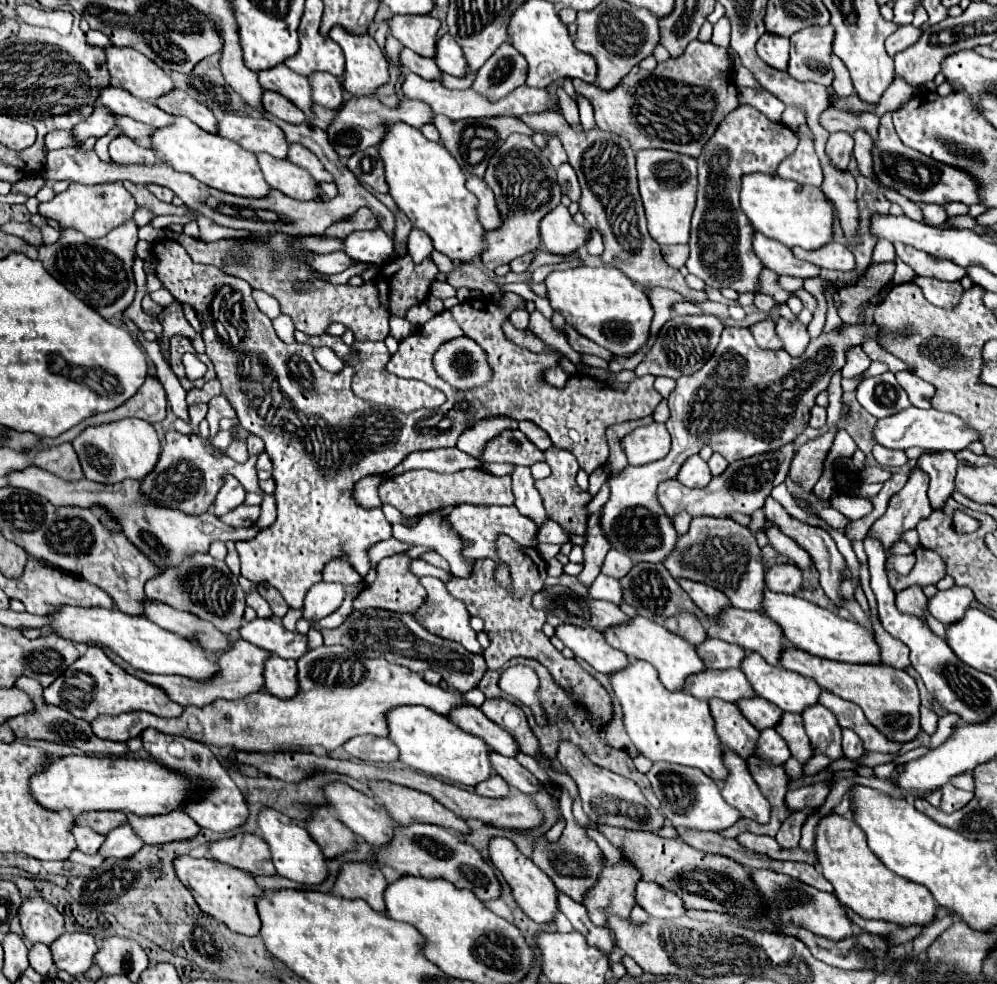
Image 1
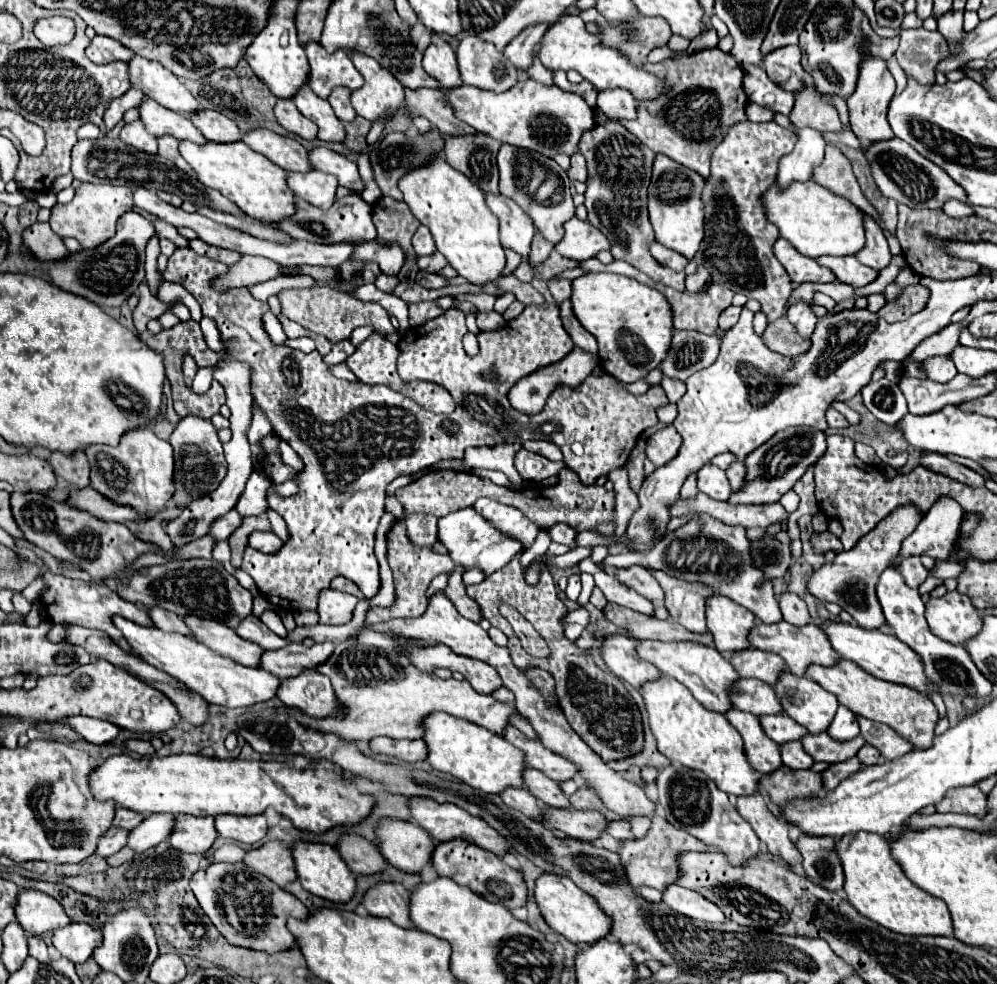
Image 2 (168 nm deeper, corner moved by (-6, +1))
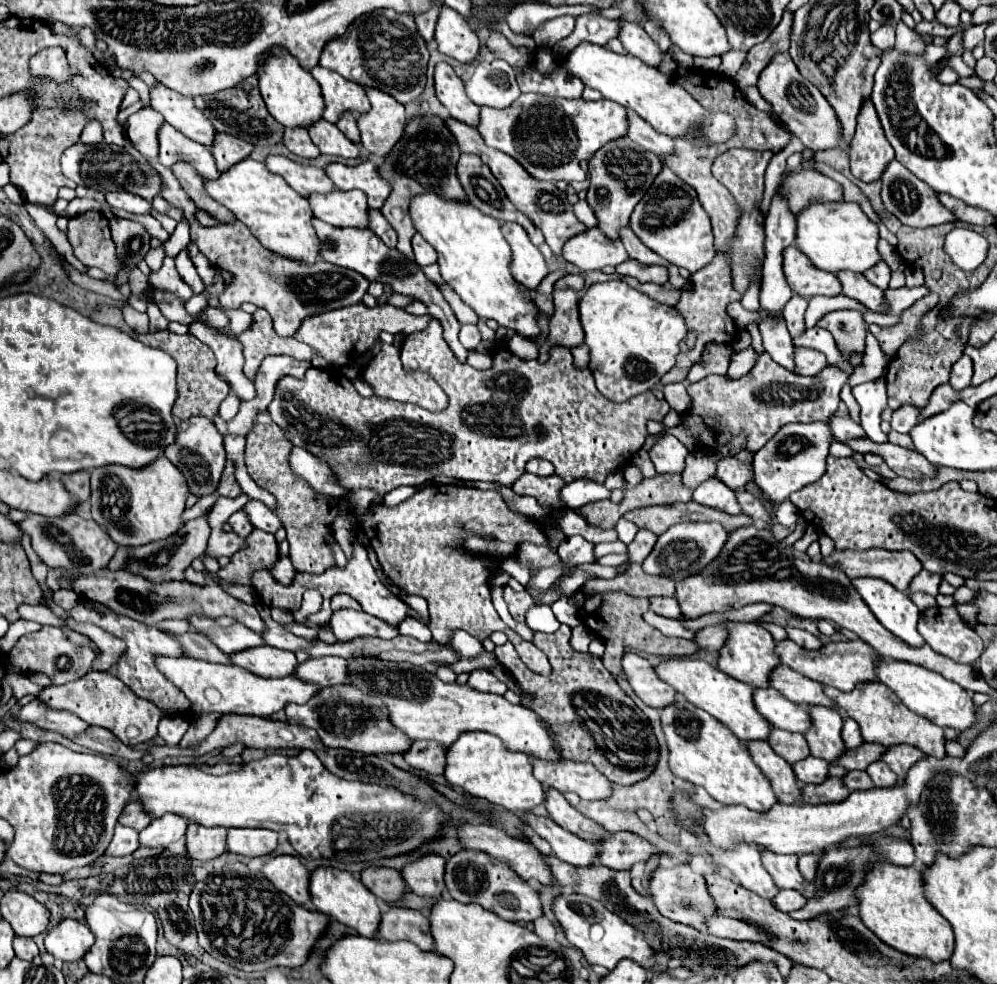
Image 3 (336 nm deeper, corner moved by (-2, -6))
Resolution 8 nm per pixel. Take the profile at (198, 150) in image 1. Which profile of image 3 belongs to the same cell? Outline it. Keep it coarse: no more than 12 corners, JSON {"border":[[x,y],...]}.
{"border":[[246,157],[204,179],[266,249],[304,263],[312,209]]}

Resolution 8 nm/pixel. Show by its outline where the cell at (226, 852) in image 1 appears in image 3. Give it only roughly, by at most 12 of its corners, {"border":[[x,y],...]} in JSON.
{"border":[[294,855],[270,857],[262,875],[298,905],[310,901],[310,871]]}

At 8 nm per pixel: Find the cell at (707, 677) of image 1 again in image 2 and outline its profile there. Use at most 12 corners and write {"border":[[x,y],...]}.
{"border":[[742,678],[732,702],[756,716],[784,712],[774,688]]}

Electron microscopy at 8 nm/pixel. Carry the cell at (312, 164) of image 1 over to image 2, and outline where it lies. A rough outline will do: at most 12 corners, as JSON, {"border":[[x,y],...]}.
{"border":[[314,148],[316,170],[334,174],[340,186],[364,190],[356,162],[344,154]]}

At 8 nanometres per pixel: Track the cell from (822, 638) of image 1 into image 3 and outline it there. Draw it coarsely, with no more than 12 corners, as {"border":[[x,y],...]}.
{"border":[[876,659],[878,681],[940,727],[974,723],[970,693],[916,663]]}

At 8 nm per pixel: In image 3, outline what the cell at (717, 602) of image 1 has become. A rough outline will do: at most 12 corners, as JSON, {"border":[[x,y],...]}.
{"border":[[724,621],[718,669],[768,687],[780,663],[758,623]]}

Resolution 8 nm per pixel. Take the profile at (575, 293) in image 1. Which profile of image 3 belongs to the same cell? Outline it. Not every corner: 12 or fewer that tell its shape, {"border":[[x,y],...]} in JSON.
{"border":[[614,279],[578,301],[588,367],[610,401],[676,365],[686,325]]}

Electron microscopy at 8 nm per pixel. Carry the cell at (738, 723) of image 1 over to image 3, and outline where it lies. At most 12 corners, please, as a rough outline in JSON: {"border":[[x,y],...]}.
{"border":[[748,741],[778,801],[802,799],[798,781],[766,741]]}

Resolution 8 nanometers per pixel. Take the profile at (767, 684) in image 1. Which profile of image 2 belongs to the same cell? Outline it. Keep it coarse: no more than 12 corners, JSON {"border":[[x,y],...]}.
{"border":[[780,676],[774,690],[786,714],[810,734],[828,730],[834,694],[814,680]]}

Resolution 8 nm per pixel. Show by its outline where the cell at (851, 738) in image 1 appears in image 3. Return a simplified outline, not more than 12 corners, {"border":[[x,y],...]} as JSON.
{"border":[[874,761],[866,773],[876,787],[894,785],[896,775],[882,763]]}

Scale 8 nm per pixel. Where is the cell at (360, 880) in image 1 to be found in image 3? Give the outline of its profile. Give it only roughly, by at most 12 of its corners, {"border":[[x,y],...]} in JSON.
{"border":[[392,905],[378,937],[434,951],[428,921],[416,909]]}

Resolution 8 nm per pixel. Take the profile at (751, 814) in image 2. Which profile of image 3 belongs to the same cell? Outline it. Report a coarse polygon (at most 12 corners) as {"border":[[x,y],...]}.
{"border":[[760,849],[762,865],[782,889],[798,889],[808,899],[814,885],[798,871],[796,855]]}

